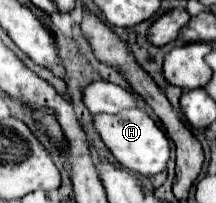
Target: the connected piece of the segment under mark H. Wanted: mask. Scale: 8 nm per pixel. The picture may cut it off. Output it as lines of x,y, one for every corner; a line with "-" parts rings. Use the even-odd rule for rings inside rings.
129,108
117,114
93,114
93,126
97,134
101,136
103,144
107,146
107,150
115,156
115,160
125,170
131,170
143,176
155,176
165,168
169,160
169,152
171,152
169,140
147,112
139,108

